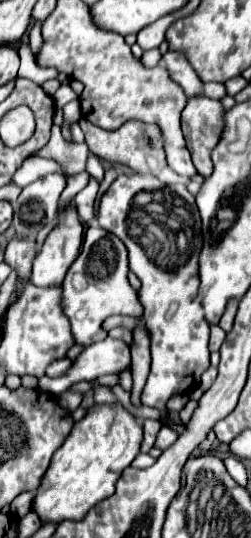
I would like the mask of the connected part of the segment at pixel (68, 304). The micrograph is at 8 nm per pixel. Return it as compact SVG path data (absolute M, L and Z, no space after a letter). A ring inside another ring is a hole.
M88 226L82 242L82 252L70 266L64 282L62 306L72 324L72 334L76 344L90 346L106 338L102 330L102 320L112 314L126 316L142 316L142 304L138 302L138 294L128 284L128 252L118 236L106 232L100 226Z

